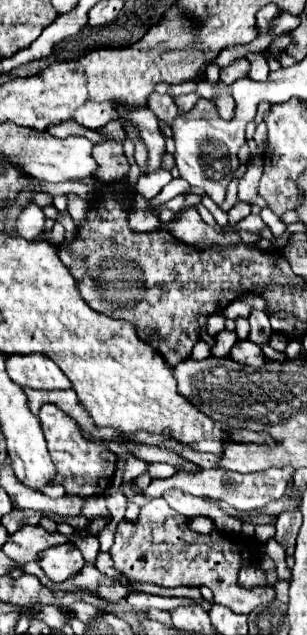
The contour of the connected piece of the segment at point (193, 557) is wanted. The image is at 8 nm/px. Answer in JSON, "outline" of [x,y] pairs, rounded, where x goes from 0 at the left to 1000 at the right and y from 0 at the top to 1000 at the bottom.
{"outline":[[[528,783],[476,792],[436,824],[436,841],[410,839],[410,833],[378,830],[371,857],[355,871],[371,883],[371,893],[401,906],[417,909],[430,918],[495,918],[515,924],[658,924],[671,921],[697,934],[697,950],[717,950],[730,956],[749,956],[762,965],[821,965],[840,953],[879,950],[899,940],[899,931],[886,924],[788,924],[775,918],[775,902],[788,893],[821,887],[821,871],[834,871],[834,852],[795,849],[788,843],[743,843],[717,833],[691,833],[684,839],[645,839],[625,836],[612,827],[612,814],[567,805]]]}

